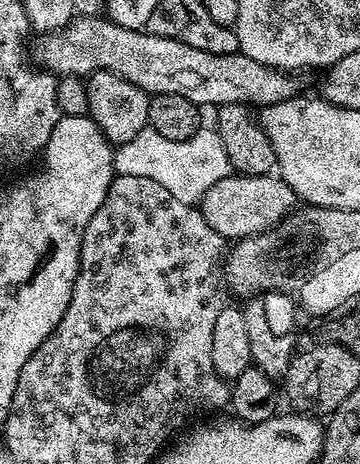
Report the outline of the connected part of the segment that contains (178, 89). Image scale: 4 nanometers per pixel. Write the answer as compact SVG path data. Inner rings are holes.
M79 16L71 20L58 34L47 34L39 44L39 60L46 71L60 76L82 76L93 72L112 72L145 90L151 96L161 94L181 94L181 98L189 98L189 102L206 106L220 104L247 104L249 106L266 106L282 100L291 100L300 95L301 88L290 72L278 68L270 68L261 62L253 62L253 58L244 56L242 52L233 54L209 54L205 50L197 50L193 46L185 46L185 42L177 42L173 38L152 36L146 30L129 30L125 26L117 26L112 20L97 16Z

